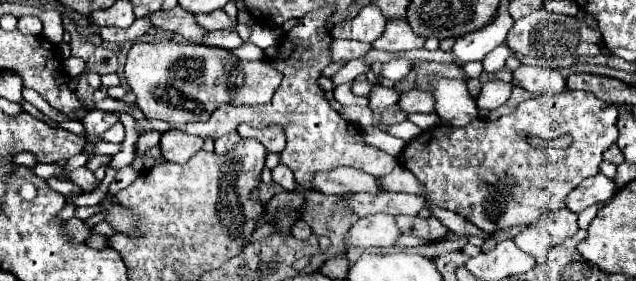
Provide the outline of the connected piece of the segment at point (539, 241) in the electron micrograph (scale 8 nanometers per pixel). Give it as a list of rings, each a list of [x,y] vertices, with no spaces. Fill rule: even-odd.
[[[568,209],[552,211],[542,215],[536,223],[528,225],[522,233],[514,237],[514,243],[528,255],[536,259],[536,263],[546,261],[546,253],[550,247],[562,243],[566,237],[574,235],[578,229],[576,213],[570,213]]]

